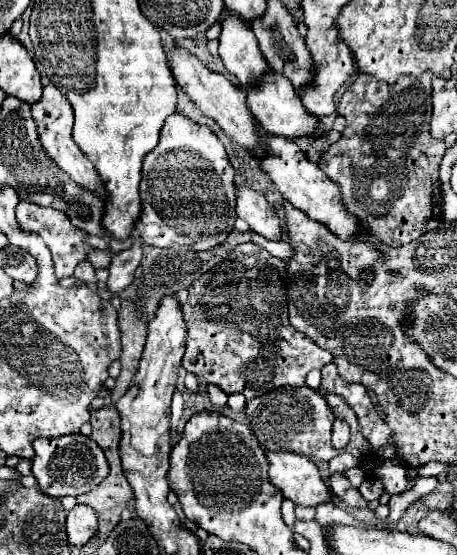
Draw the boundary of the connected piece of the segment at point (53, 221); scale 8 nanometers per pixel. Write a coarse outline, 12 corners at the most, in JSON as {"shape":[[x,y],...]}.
{"shape":[[21,200],[21,230],[49,246],[59,280],[93,250],[65,212]]}

